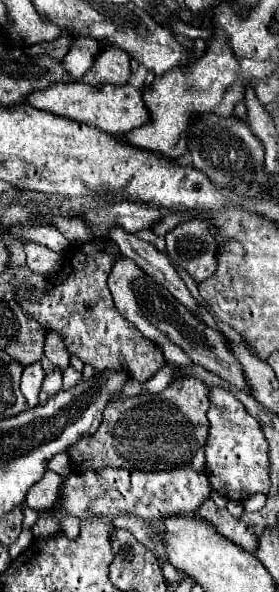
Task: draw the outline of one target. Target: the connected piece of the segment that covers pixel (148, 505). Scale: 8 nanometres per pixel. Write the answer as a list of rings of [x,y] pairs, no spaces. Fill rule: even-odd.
[[[191,467],[171,469],[171,471],[133,471],[133,469],[99,469],[99,471],[83,471],[71,473],[61,489],[61,503],[55,509],[53,517],[49,513],[41,513],[39,521],[31,527],[33,535],[53,535],[61,531],[59,515],[79,515],[81,519],[91,515],[117,517],[121,513],[137,515],[143,521],[161,521],[167,515],[179,513],[195,513],[203,501],[209,497],[211,485],[205,473],[197,473]]]

